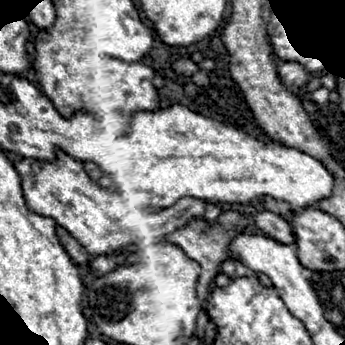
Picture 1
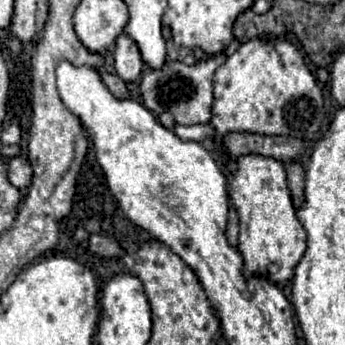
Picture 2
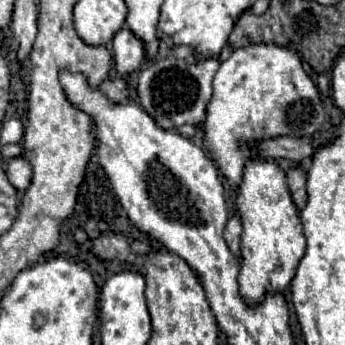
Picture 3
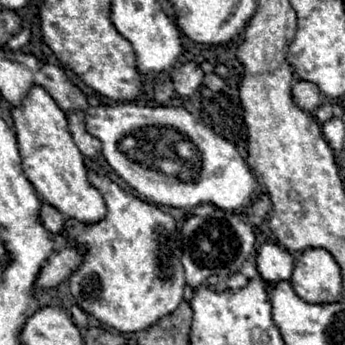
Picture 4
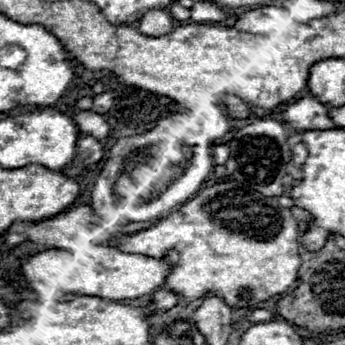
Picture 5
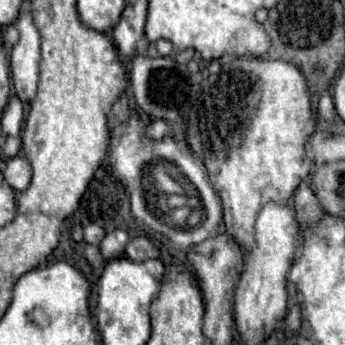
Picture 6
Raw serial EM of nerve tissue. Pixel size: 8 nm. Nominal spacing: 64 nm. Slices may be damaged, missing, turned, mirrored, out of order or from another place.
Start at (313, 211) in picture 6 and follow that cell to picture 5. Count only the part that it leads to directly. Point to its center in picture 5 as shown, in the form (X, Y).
(165, 301)

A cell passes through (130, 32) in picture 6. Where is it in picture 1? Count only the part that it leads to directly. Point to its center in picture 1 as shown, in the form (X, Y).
(270, 223)

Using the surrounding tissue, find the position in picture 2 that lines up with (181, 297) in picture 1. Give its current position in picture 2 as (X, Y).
(244, 65)

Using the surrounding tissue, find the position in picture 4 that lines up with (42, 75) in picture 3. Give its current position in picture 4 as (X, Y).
(334, 192)

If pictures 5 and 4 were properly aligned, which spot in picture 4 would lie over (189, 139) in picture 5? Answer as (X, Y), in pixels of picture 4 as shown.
(205, 174)

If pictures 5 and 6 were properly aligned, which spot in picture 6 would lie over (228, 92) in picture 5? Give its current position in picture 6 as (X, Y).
(103, 111)

